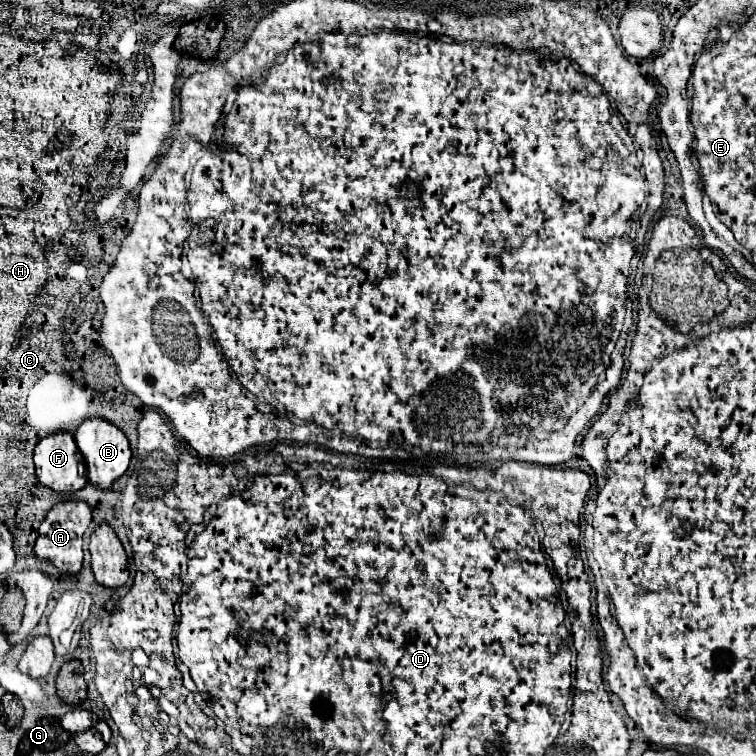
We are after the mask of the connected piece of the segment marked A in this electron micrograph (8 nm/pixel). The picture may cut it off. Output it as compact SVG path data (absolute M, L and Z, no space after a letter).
M65 501L51 507L39 527L35 553L39 559L51 561L63 573L77 573L83 563L83 533L91 523L91 507L85 501Z

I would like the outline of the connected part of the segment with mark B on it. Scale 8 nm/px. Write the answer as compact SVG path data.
M93 417L83 421L83 425L79 425L79 429L75 431L75 441L87 461L87 473L89 473L89 481L95 485L101 485L103 489L109 487L115 479L119 479L131 461L131 449L129 449L129 441L125 437L125 433L115 427L113 423Z

